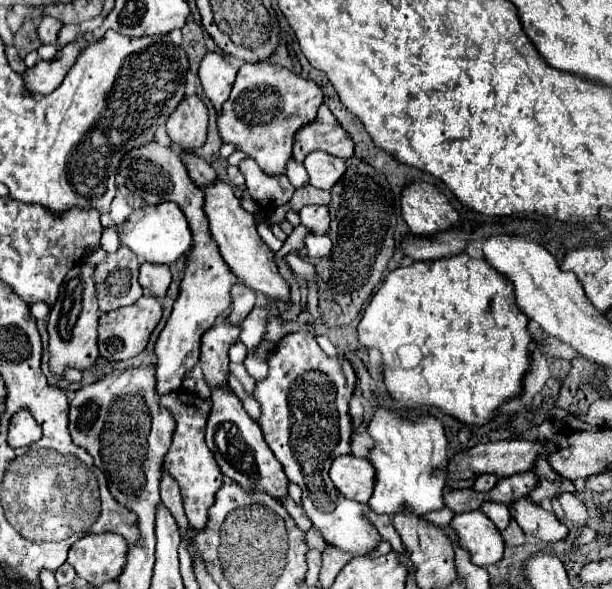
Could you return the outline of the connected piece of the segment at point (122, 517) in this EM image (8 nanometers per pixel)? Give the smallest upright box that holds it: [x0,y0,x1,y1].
[93,469,139,547]

